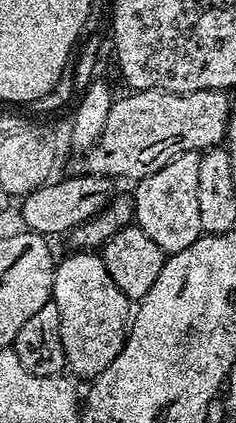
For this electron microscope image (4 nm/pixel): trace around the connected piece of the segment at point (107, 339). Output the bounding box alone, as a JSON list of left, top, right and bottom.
[51,250,130,378]

